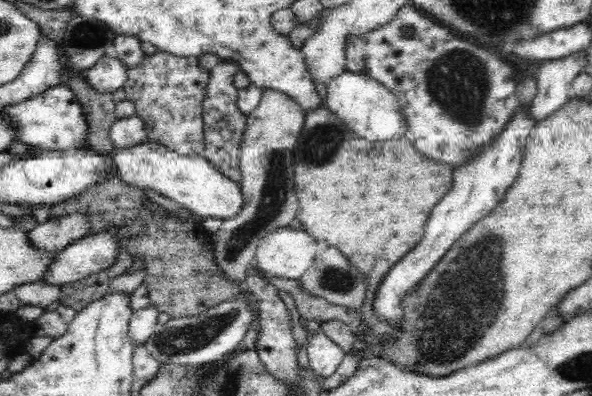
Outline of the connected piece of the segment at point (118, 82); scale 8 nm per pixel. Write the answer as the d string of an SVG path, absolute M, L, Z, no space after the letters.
M107 55L101 57L91 69L85 71L85 80L100 93L113 94L125 85L128 75L127 69L128 65L116 55Z

